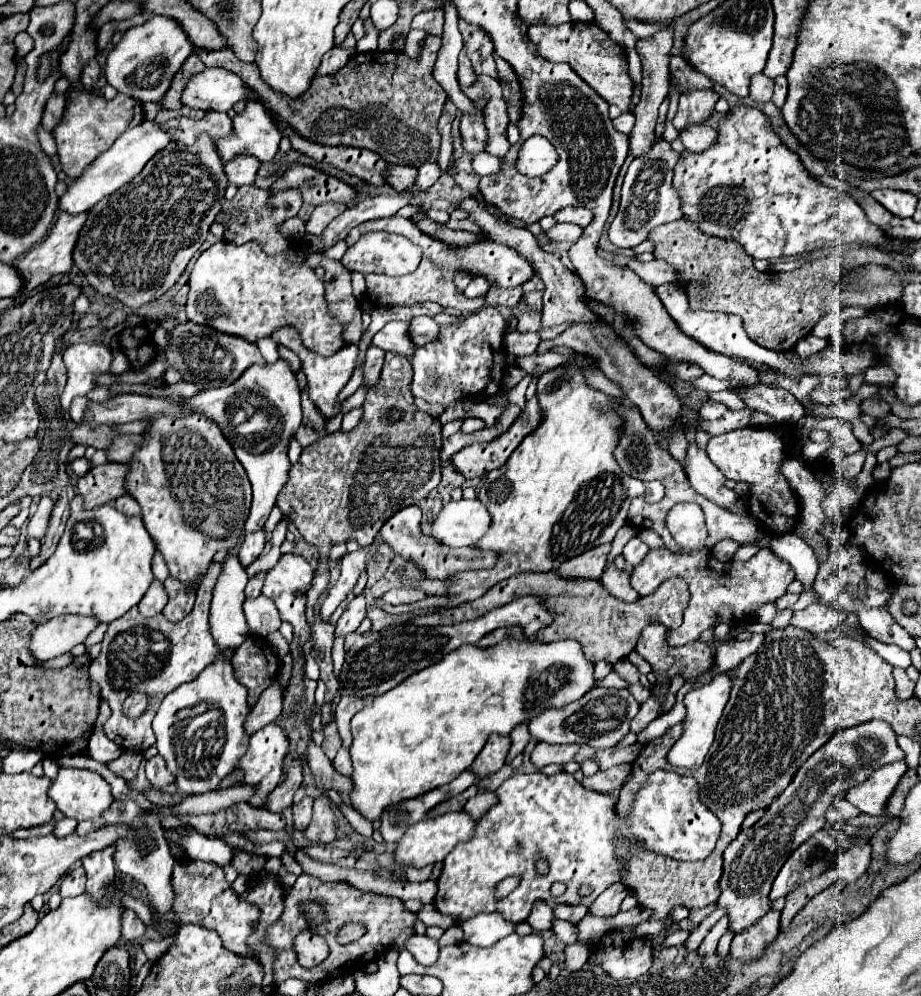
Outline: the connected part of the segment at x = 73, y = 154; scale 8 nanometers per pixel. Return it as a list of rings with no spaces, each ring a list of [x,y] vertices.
[[[72,92],[70,102],[64,110],[64,116],[62,116],[58,128],[54,130],[54,140],[58,144],[58,156],[60,156],[62,170],[70,178],[78,178],[82,174],[82,170],[98,156],[98,152],[106,152],[106,148],[110,148],[114,144],[114,140],[126,128],[140,124],[142,118],[144,118],[142,102],[138,102],[130,96],[116,94],[116,98],[112,98],[112,100],[104,100],[98,94]]]

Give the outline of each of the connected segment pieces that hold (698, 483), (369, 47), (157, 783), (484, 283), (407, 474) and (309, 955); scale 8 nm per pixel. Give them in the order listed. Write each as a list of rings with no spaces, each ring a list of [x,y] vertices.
[[[696,444],[688,446],[686,456],[686,476],[696,492],[712,500],[714,504],[722,508],[730,508],[738,502],[738,494],[724,486],[726,478],[724,474],[712,464],[706,452],[702,452]]]
[[[370,18],[364,20],[364,27],[366,29],[365,37],[357,41],[356,48],[360,53],[374,52],[378,48],[379,32]]]
[[[160,754],[152,756],[150,760],[146,760],[146,778],[150,780],[150,784],[156,790],[160,790],[160,788],[164,788],[164,786],[168,786],[168,784],[174,782],[174,776],[168,772],[166,762],[162,760]]]
[[[477,276],[464,290],[466,297],[479,297],[485,295],[489,288],[490,283],[485,277]]]
[[[386,354],[380,380],[374,388],[368,390],[364,400],[364,414],[358,426],[352,432],[334,432],[310,444],[310,448],[302,450],[298,464],[292,466],[290,478],[278,494],[276,504],[282,508],[284,514],[290,514],[294,524],[298,526],[302,538],[310,542],[320,558],[318,568],[314,572],[312,586],[308,590],[308,604],[306,604],[306,618],[308,626],[314,624],[314,604],[318,602],[320,594],[330,584],[330,570],[328,570],[328,556],[330,548],[336,544],[354,538],[360,546],[372,544],[376,532],[380,532],[382,524],[398,510],[418,504],[426,498],[440,482],[440,450],[442,450],[442,426],[430,414],[418,412],[414,406],[414,398],[410,396],[410,362],[406,356]]]
[[[302,932],[294,940],[294,950],[298,952],[298,960],[302,966],[316,966],[316,960],[324,960],[328,956],[328,944],[310,932]]]

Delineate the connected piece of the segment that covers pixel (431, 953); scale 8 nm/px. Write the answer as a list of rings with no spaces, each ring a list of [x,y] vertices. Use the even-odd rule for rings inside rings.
[[[412,936],[410,940],[406,940],[406,950],[414,954],[414,958],[422,964],[422,966],[430,966],[434,964],[434,960],[438,960],[440,954],[440,946],[438,940],[430,938],[430,936]]]

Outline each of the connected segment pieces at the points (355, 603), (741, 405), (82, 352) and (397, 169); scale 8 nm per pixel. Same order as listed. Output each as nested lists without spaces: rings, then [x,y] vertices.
[[[360,594],[360,596],[356,596],[350,604],[348,604],[348,608],[344,610],[344,614],[340,616],[340,620],[336,622],[336,632],[334,632],[334,636],[338,638],[338,636],[348,636],[348,634],[352,634],[352,632],[356,632],[356,628],[360,626],[360,622],[364,620],[364,612],[366,612],[366,600],[364,600],[364,596]]]
[[[731,390],[711,392],[709,393],[708,397],[716,400],[716,402],[722,402],[729,409],[740,410],[747,408],[747,406],[744,402],[742,402],[739,396],[731,392]]]
[[[74,344],[64,350],[62,358],[68,370],[68,382],[60,402],[62,410],[68,412],[76,396],[86,396],[98,386],[98,376],[110,374],[112,350],[104,344]]]
[[[390,166],[386,180],[392,188],[396,188],[396,192],[402,194],[402,192],[410,192],[414,188],[416,176],[418,176],[418,170],[412,166]]]

